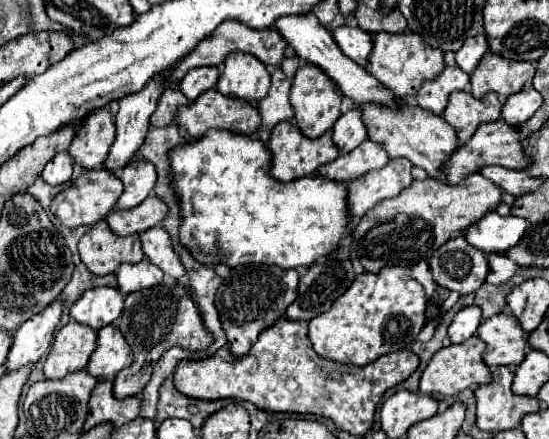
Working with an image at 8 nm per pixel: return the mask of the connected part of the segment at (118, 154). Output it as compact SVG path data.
M166 74L164 76L154 76L140 92L134 92L130 96L124 96L122 100L118 100L120 110L116 114L116 140L114 140L114 144L112 144L110 152L108 152L108 158L104 162L104 166L108 170L124 168L132 160L132 156L138 152L138 148L142 146L142 142L146 138L148 120L150 120L150 116L152 116L152 112L154 112L154 108L158 104L160 94L164 92L164 88L166 88Z

